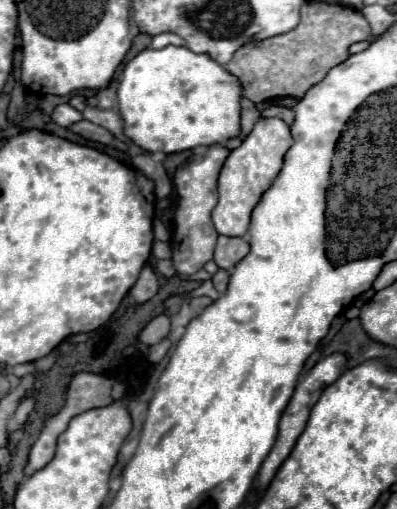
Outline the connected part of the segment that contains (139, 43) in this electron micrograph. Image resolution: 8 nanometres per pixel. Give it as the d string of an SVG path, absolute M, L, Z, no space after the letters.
M137 34L137 36L133 38L133 46L131 46L125 62L131 60L133 56L137 56L141 50L145 50L145 48L149 48L149 46L151 46L151 36L149 36L149 34Z

